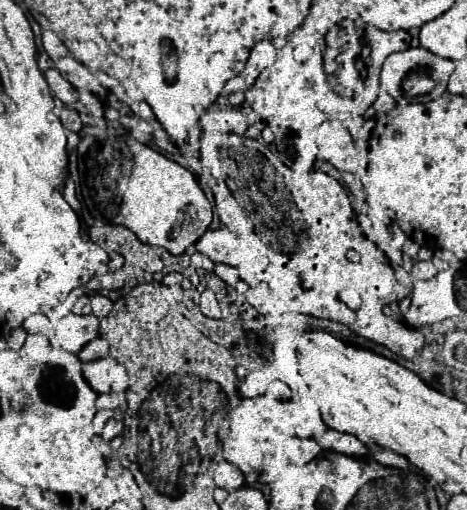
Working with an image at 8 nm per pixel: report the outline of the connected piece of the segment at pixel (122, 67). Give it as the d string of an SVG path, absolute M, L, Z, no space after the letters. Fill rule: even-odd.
M115 53L105 57L105 61L101 63L101 69L105 73L109 73L111 77L115 77L117 81L123 81L123 79L129 77L129 65L119 55L115 55Z

